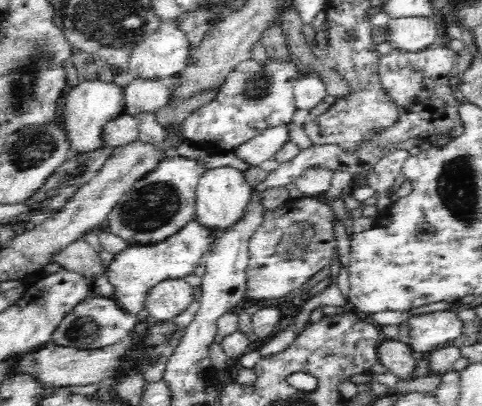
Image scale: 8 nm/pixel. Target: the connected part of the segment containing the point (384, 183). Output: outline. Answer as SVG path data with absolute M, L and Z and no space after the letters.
M403 148L387 153L379 159L379 162L376 162L373 168L365 174L367 188L373 188L375 192L379 192L381 195L386 193L400 176L402 162L405 162L407 156L409 156L409 150Z

